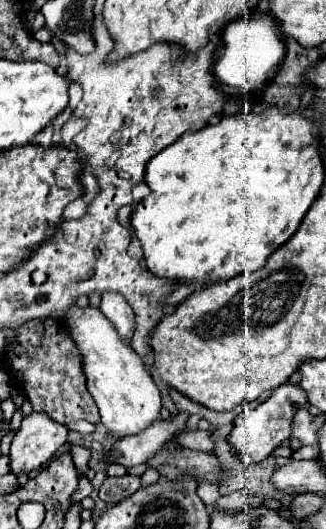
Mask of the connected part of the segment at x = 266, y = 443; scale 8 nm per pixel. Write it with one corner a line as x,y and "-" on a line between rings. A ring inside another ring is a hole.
282,384
258,408
238,414
236,424
228,434
228,444
236,450
236,456
242,460
244,468
252,468
254,464
262,462
266,456
270,456
276,450
276,446
282,440
290,438
290,418
294,416
294,410
298,410
298,406
302,404
306,404
306,394
302,394
298,386

